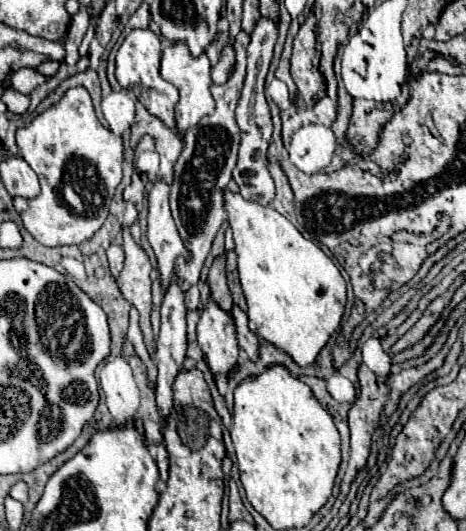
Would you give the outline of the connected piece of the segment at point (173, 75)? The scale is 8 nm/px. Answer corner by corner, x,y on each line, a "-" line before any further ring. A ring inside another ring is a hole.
175,43
175,45
167,45
163,49
161,75
163,75
165,81
173,83
179,89
181,97
179,97
179,103
175,107
175,123
177,123
177,133
185,135
193,125
197,125
215,107
213,97
209,93
209,87
211,87
211,63
209,63
205,53
201,57
191,57
185,43

